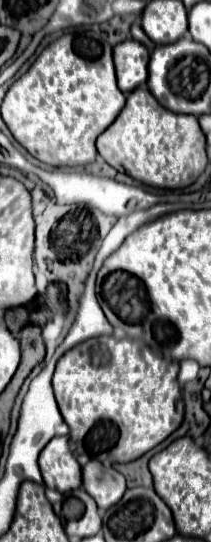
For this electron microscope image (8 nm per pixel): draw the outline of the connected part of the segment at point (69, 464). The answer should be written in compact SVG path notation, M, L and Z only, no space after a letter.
M53 437L47 443L47 447L41 451L39 467L41 467L45 485L59 493L79 489L83 483L81 465L77 463L74 454L69 451L67 437Z

